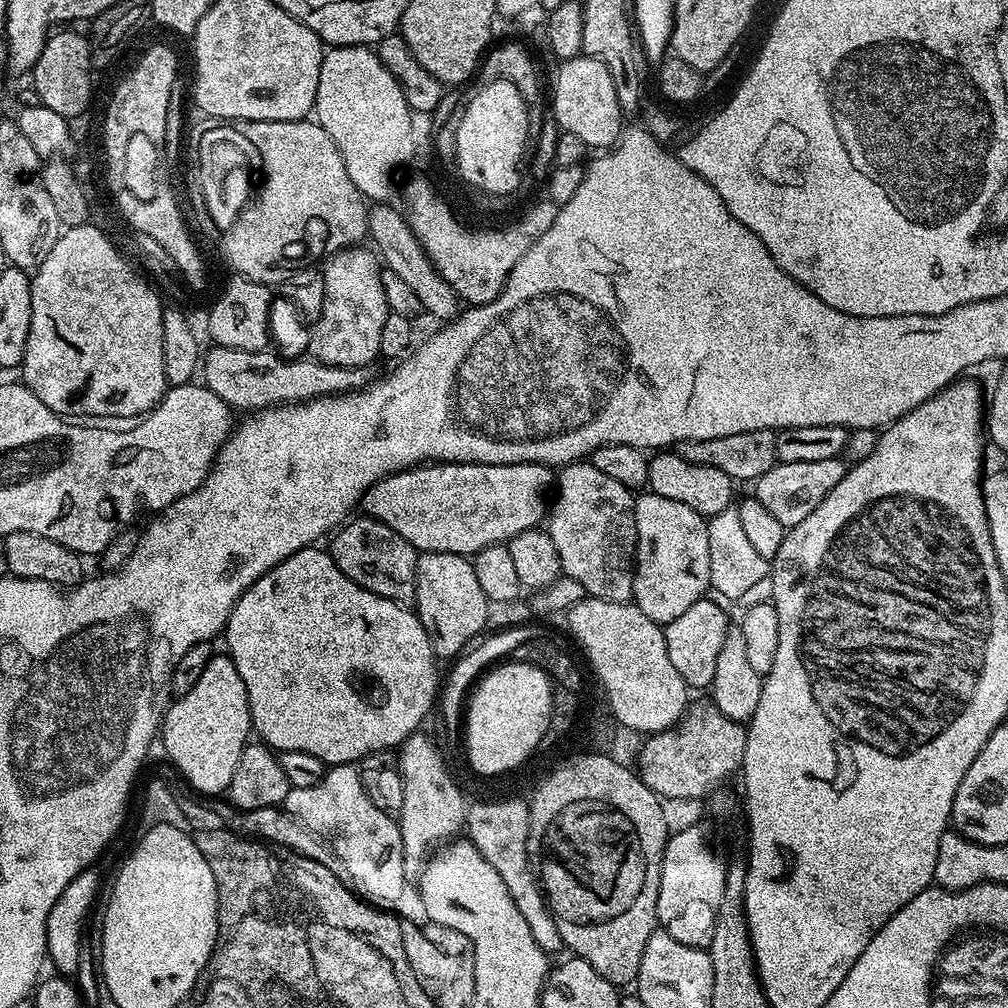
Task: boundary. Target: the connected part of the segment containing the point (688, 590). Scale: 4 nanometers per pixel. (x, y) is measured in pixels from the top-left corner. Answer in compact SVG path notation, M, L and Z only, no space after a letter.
M644 490L636 496L636 562L632 600L661 626L674 622L709 591L710 551L708 520L690 506Z

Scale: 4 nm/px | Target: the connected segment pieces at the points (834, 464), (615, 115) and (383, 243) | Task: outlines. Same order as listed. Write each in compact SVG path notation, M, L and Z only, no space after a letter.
M827 458L820 462L786 462L781 464L777 462L766 474L762 474L754 482L754 495L778 522L782 522L785 530L792 528L802 518L807 518L813 510L818 510L818 502L842 482L846 471L846 464L840 458Z
M583 54L563 61L559 67L560 69L557 70L556 77L552 80L552 88L550 84L551 115L552 112L556 115L557 122L561 124L559 127L563 129L563 131L582 138L582 142L589 149L611 149L622 135L626 116L618 102L618 90L614 90L614 78L610 78L610 70L606 70L606 66L601 60L595 60L592 56L585 56Z
M388 202L377 203L368 213L368 236L373 244L371 247L378 253L387 271L398 274L402 282L410 285L410 290L414 290L425 313L429 312L430 315L437 316L440 322L455 320L462 311L460 295L452 289L450 282L446 282L446 278L442 278L442 274L438 274L428 255L424 253L424 247L413 234L403 211L399 207L391 208L390 205L391 203Z

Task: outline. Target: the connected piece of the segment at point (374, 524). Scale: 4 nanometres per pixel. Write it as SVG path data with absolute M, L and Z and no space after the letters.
M363 519L345 523L331 537L333 562L346 578L358 582L366 590L396 604L411 605L416 599L416 547L381 520Z

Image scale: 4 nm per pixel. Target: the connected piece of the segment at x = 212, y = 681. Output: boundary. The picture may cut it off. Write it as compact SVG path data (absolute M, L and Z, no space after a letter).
M227 654L213 655L206 670L202 670L202 678L194 682L194 690L173 699L162 721L162 740L164 736L164 748L168 751L172 768L179 774L181 772L198 791L209 792L212 796L219 792L220 795L227 793L234 778L234 766L238 766L238 758L242 758L242 750L249 744L252 731L246 686L242 682L242 674L238 674L231 656Z

